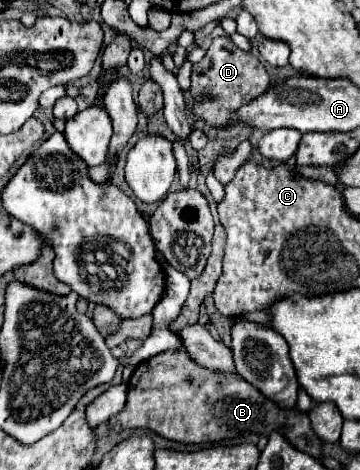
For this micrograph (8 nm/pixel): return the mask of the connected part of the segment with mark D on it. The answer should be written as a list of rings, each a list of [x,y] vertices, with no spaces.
[[[216,37],[208,47],[206,57],[198,65],[194,65],[192,87],[190,87],[192,97],[196,97],[198,93],[202,95],[208,93],[210,97],[214,97],[214,103],[194,105],[194,113],[196,117],[204,119],[210,125],[224,127],[228,125],[228,111],[262,95],[268,89],[268,83],[270,83],[270,75],[262,61],[258,61],[252,53],[244,53],[242,49],[238,49],[230,37]]]

